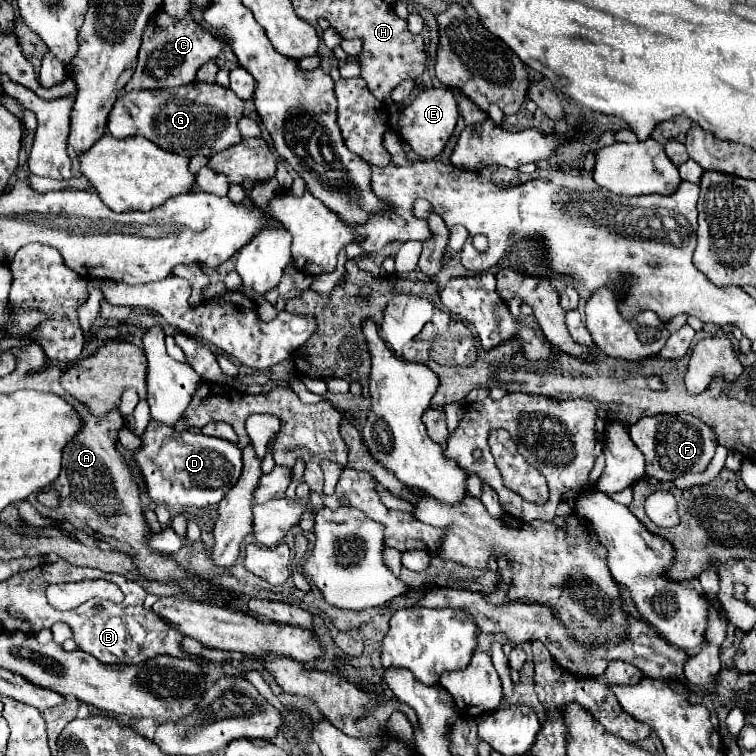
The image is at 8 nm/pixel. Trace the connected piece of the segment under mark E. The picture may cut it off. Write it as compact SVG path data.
M431 88L431 90L423 90L409 106L405 106L401 110L401 138L423 158L423 160L429 160L429 158L437 158L447 140L451 138L453 130L455 130L455 124L457 124L457 102L453 98L453 94L449 90L437 90L437 88Z

